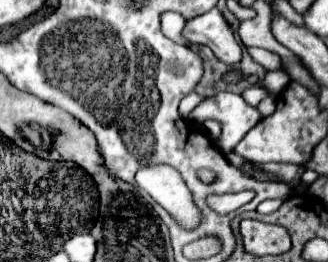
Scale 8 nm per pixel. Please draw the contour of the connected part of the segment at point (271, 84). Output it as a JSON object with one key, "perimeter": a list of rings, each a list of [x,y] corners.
{"perimeter":[[[270,71],[262,81],[262,85],[272,93],[280,93],[288,83],[290,83],[290,77],[284,75],[284,71]]]}

